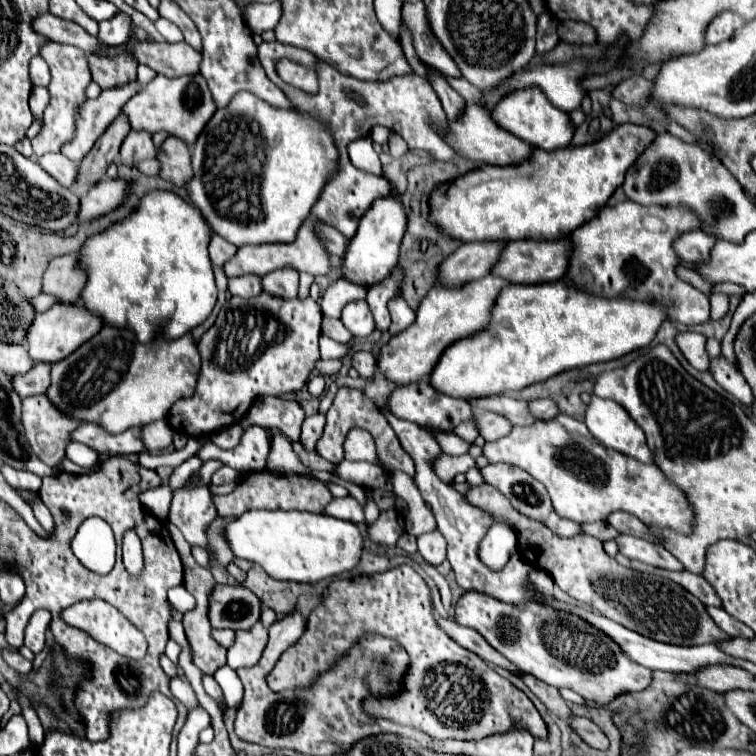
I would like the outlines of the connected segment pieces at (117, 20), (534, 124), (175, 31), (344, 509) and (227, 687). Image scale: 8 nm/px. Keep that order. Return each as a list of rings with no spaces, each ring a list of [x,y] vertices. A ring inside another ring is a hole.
[[[119,12],[115,18],[105,20],[105,22],[99,24],[97,40],[101,44],[109,46],[109,48],[121,46],[129,38],[129,24],[131,24],[131,18],[127,14],[123,14],[123,12]]]
[[[517,90],[517,94],[509,94],[509,98],[501,98],[501,102],[497,102],[497,106],[493,108],[493,118],[499,126],[507,128],[517,138],[543,150],[567,148],[575,132],[575,124],[571,122],[569,114],[557,110],[545,98],[545,94],[541,94],[541,90]]]
[[[159,18],[159,20],[155,22],[155,26],[157,26],[157,30],[161,32],[161,36],[163,36],[167,42],[179,42],[179,40],[183,40],[181,30],[179,30],[177,26],[173,26],[171,22],[167,22],[167,20]]]
[[[353,496],[333,498],[325,506],[323,512],[329,514],[329,516],[337,516],[337,518],[343,518],[343,520],[351,520],[351,522],[361,522],[363,520],[363,508],[361,508],[361,504]]]
[[[223,666],[215,672],[215,680],[223,690],[227,708],[237,708],[243,700],[243,686],[241,686],[241,680],[235,674],[235,670],[229,668],[229,666]]]

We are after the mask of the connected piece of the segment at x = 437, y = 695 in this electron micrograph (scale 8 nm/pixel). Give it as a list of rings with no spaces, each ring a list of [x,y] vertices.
[[[407,564],[391,568],[381,574],[371,576],[353,576],[333,580],[327,588],[327,596],[321,598],[321,604],[309,614],[305,634],[287,648],[281,658],[277,660],[275,668],[267,674],[267,684],[271,690],[285,690],[285,688],[307,688],[311,682],[329,670],[343,656],[365,632],[375,632],[387,638],[401,642],[411,658],[409,672],[405,676],[405,690],[397,698],[371,698],[365,702],[365,710],[375,718],[387,718],[399,724],[409,724],[421,728],[433,738],[457,738],[457,740],[477,740],[489,734],[501,734],[509,728],[525,728],[537,738],[545,738],[547,726],[539,716],[533,702],[515,688],[507,678],[499,676],[491,670],[477,654],[461,648],[455,640],[451,640],[433,618],[433,604],[431,604],[431,590],[423,582],[423,578]]]

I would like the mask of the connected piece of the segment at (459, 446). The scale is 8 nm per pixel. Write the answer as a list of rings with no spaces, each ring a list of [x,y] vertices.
[[[439,432],[435,436],[437,444],[441,446],[441,450],[447,454],[447,452],[467,452],[471,444],[463,442],[459,436],[455,436],[453,432]]]

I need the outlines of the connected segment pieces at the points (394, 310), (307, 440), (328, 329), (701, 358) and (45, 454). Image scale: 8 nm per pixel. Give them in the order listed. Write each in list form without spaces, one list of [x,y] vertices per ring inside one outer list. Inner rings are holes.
[[[401,296],[389,302],[389,310],[391,310],[391,318],[393,318],[393,324],[389,328],[391,336],[397,336],[399,332],[407,330],[415,322],[415,312],[407,306],[407,302]]]
[[[317,412],[317,414],[309,416],[309,418],[305,418],[303,428],[301,428],[301,444],[303,444],[305,448],[309,448],[309,450],[315,448],[317,440],[319,440],[321,434],[323,434],[323,426],[325,426],[325,414],[321,414],[321,412]]]
[[[323,318],[323,334],[337,342],[345,342],[345,338],[353,338],[353,334],[343,326],[341,320],[331,320],[331,318]]]
[[[681,332],[675,336],[675,342],[687,362],[697,368],[697,370],[707,370],[709,368],[709,358],[705,352],[705,336],[699,332]]]
[[[45,394],[23,398],[23,426],[31,448],[51,468],[57,468],[65,458],[69,434],[79,424],[81,422],[73,422],[73,418],[65,418],[65,414],[55,410]]]

